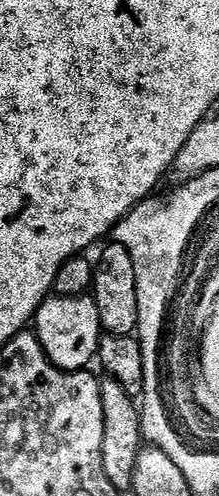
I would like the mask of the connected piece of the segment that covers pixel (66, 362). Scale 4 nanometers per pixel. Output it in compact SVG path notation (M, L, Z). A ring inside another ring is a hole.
M51 296L42 303L34 316L33 333L37 334L48 360L61 370L87 369L98 357L98 345L103 336L100 312L93 297L59 298Z

